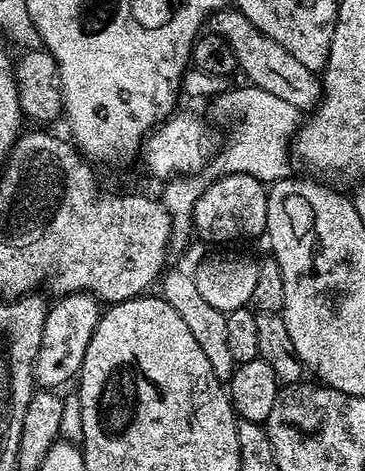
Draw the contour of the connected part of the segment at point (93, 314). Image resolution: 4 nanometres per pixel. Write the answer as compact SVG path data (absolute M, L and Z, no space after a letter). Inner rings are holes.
M88 293L64 294L57 299L58 302L49 307L44 320L44 336L40 336L40 352L34 361L34 381L42 388L62 388L69 378L77 379L82 372L84 352L88 352L88 344L92 340L94 330L98 327L100 317L99 299Z

